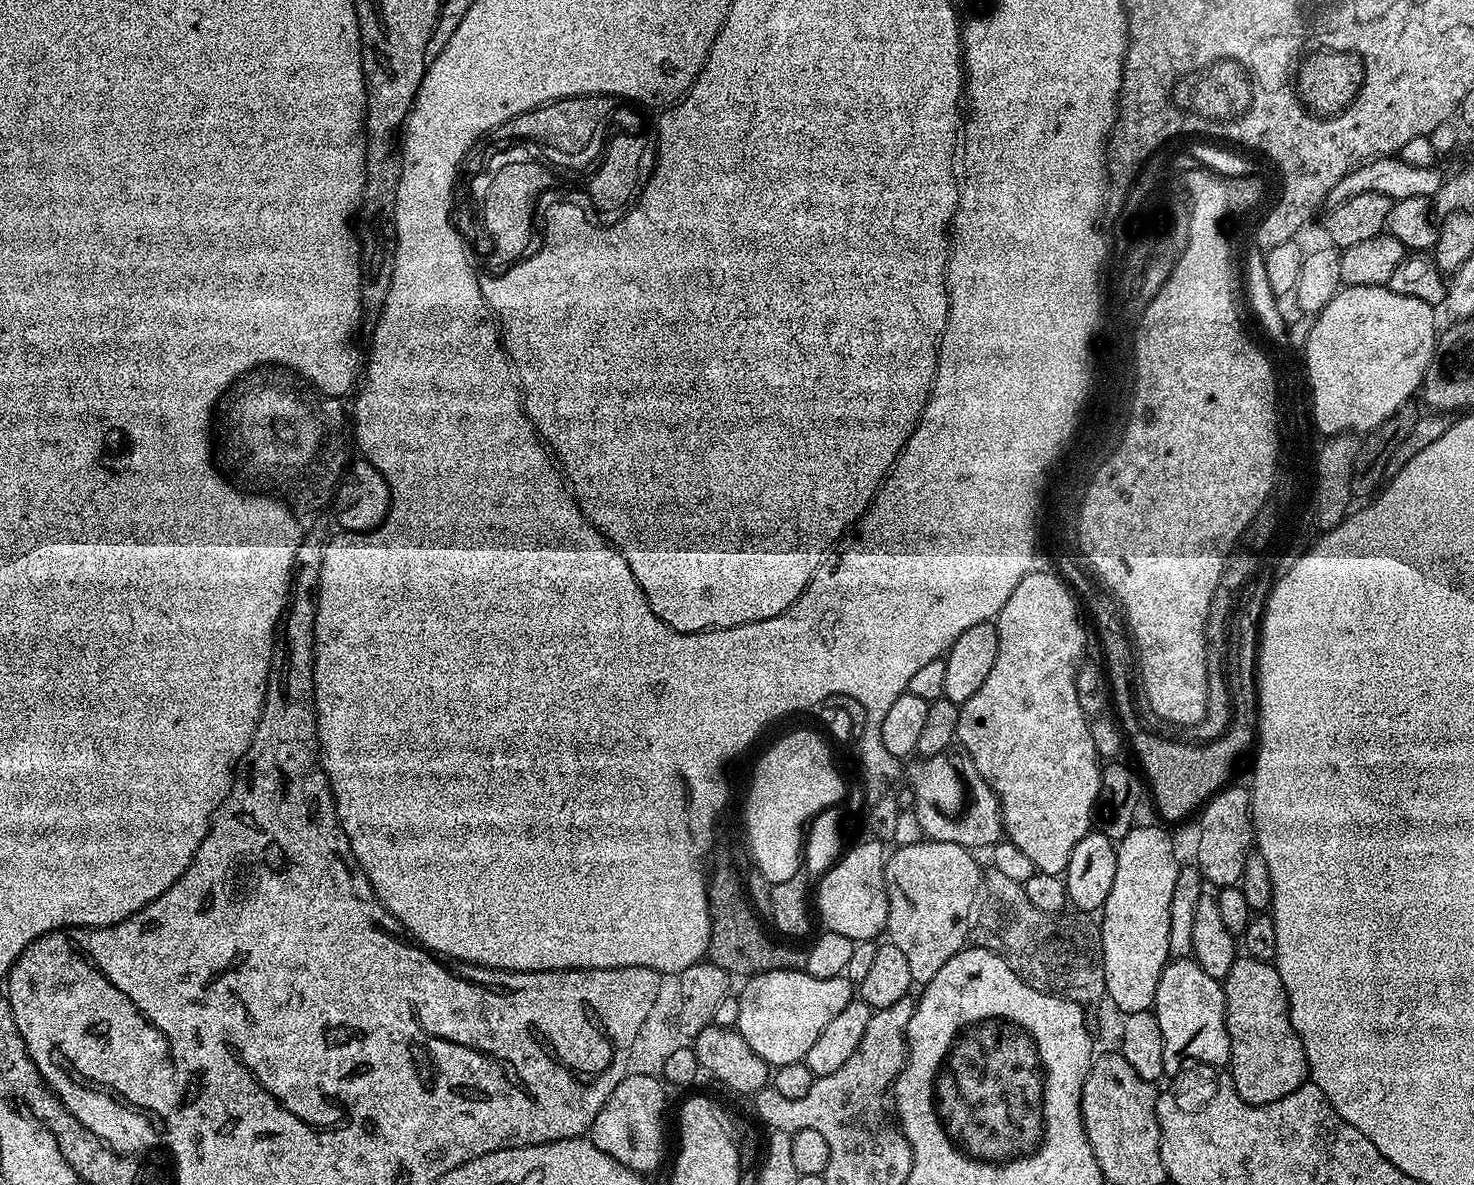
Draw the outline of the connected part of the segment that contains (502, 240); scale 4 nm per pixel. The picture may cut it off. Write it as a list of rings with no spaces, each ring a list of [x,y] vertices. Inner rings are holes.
[[[515,147],[514,150],[493,152],[491,156],[487,157],[485,164],[486,167],[483,168],[482,172],[488,176],[488,180],[482,194],[482,222],[490,238],[490,248],[498,252],[496,258],[498,260],[508,260],[508,258],[516,256],[518,252],[522,252],[526,242],[528,242],[528,234],[536,232],[532,218],[532,203],[530,202],[528,184],[544,182],[546,176],[541,175],[542,164],[529,148]]]

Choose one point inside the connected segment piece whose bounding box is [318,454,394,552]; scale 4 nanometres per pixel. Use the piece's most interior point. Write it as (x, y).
(367, 504)

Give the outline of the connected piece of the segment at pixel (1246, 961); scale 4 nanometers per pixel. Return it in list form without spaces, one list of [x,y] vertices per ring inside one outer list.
[[[1241,955],[1230,966],[1230,974],[1222,981],[1224,989],[1224,1017],[1230,1038],[1230,1075],[1238,1094],[1247,1104],[1269,1104],[1278,1102],[1278,1098],[1286,1098],[1298,1086],[1309,1079],[1306,1050],[1294,1030],[1288,1017],[1288,999],[1282,986],[1282,978],[1278,974],[1275,963],[1266,960],[1255,960]]]

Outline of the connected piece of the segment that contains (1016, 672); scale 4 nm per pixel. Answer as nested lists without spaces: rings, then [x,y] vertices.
[[[1039,570],[1027,572],[1022,578],[1022,582],[1018,582],[1018,586],[1014,586],[1014,594],[1010,594],[1010,598],[1006,598],[1006,606],[1002,606],[999,616],[995,617],[994,623],[998,630],[998,658],[994,658],[994,670],[990,670],[986,682],[982,682],[978,694],[974,694],[974,698],[959,705],[960,717],[958,718],[956,740],[959,747],[972,757],[976,763],[978,774],[982,774],[982,778],[992,787],[994,794],[999,798],[1000,816],[1004,820],[1007,839],[1012,840],[1014,846],[1018,846],[1018,850],[1022,850],[1024,857],[1030,862],[1034,862],[1036,871],[1060,876],[1068,868],[1074,846],[1078,846],[1081,838],[1093,827],[1102,764],[1098,759],[1091,737],[1089,717],[1085,716],[1082,706],[1078,706],[1076,673],[1085,659],[1084,628],[1080,625],[1079,614],[1076,613],[1078,600],[1073,589],[1055,571],[1052,572],[1039,572]]]

